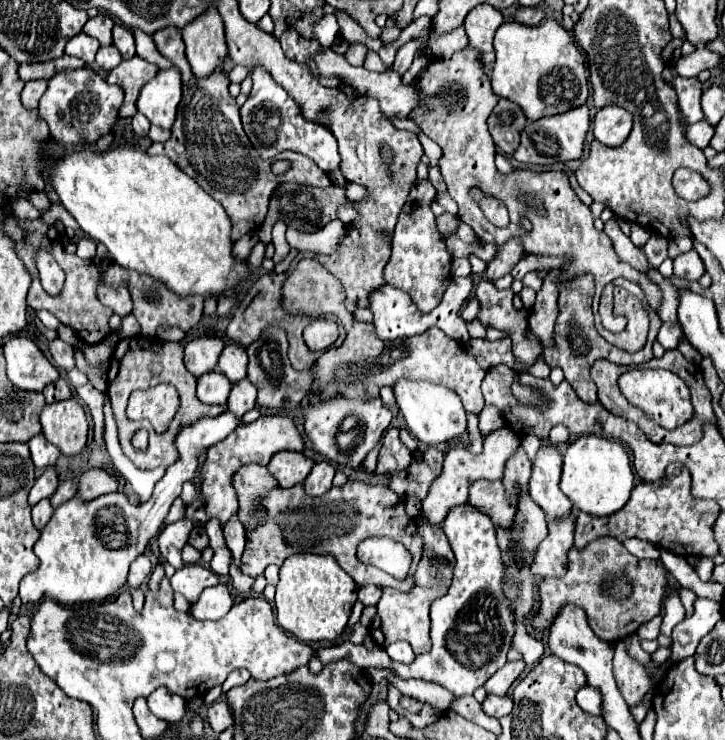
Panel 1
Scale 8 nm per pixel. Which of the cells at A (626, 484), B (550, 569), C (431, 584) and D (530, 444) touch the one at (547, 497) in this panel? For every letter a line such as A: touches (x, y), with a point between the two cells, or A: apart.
A: touches (560, 486)
B: touches (561, 518)
C: apart
D: touches (537, 451)

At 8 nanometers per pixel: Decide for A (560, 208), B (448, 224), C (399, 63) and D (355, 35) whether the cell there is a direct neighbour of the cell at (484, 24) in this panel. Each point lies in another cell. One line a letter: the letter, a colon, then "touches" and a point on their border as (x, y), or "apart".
A: touches (476, 48)
B: apart
C: apart
D: apart

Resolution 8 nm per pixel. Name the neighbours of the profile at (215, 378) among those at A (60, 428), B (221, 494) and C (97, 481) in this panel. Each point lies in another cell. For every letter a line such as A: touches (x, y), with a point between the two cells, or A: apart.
A: apart
B: apart
C: apart

